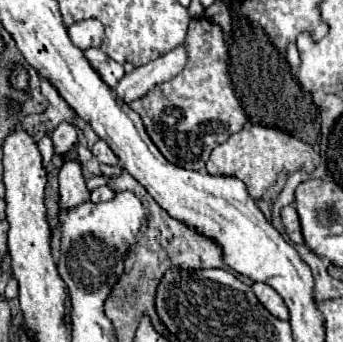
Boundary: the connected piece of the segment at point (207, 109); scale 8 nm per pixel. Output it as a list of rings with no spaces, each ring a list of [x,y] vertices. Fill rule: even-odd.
[[[192,19],[186,49],[188,63],[182,73],[178,73],[172,81],[156,85],[150,93],[132,101],[130,107],[142,117],[150,139],[170,163],[200,171],[204,169],[212,149],[242,129],[246,115],[230,81],[226,63],[228,49],[224,45],[220,27],[208,19]],[[206,33],[214,33],[214,37]]]

